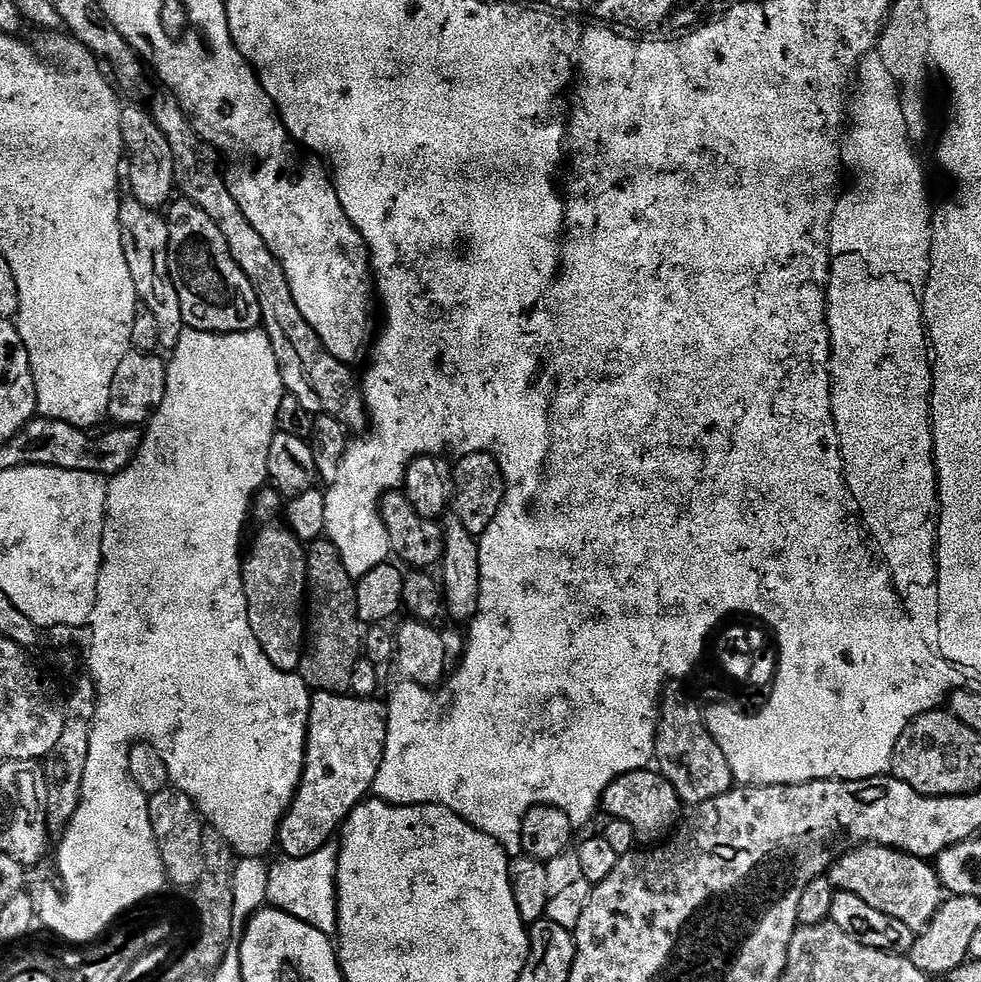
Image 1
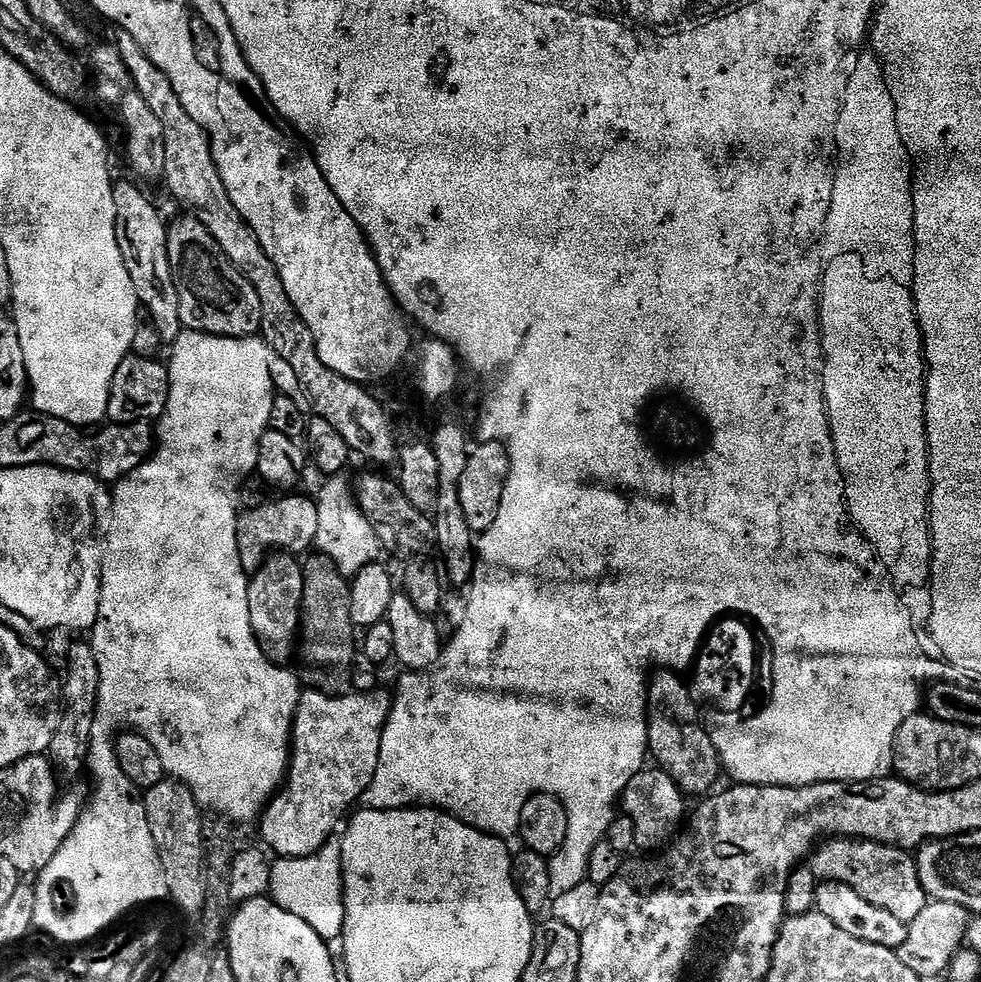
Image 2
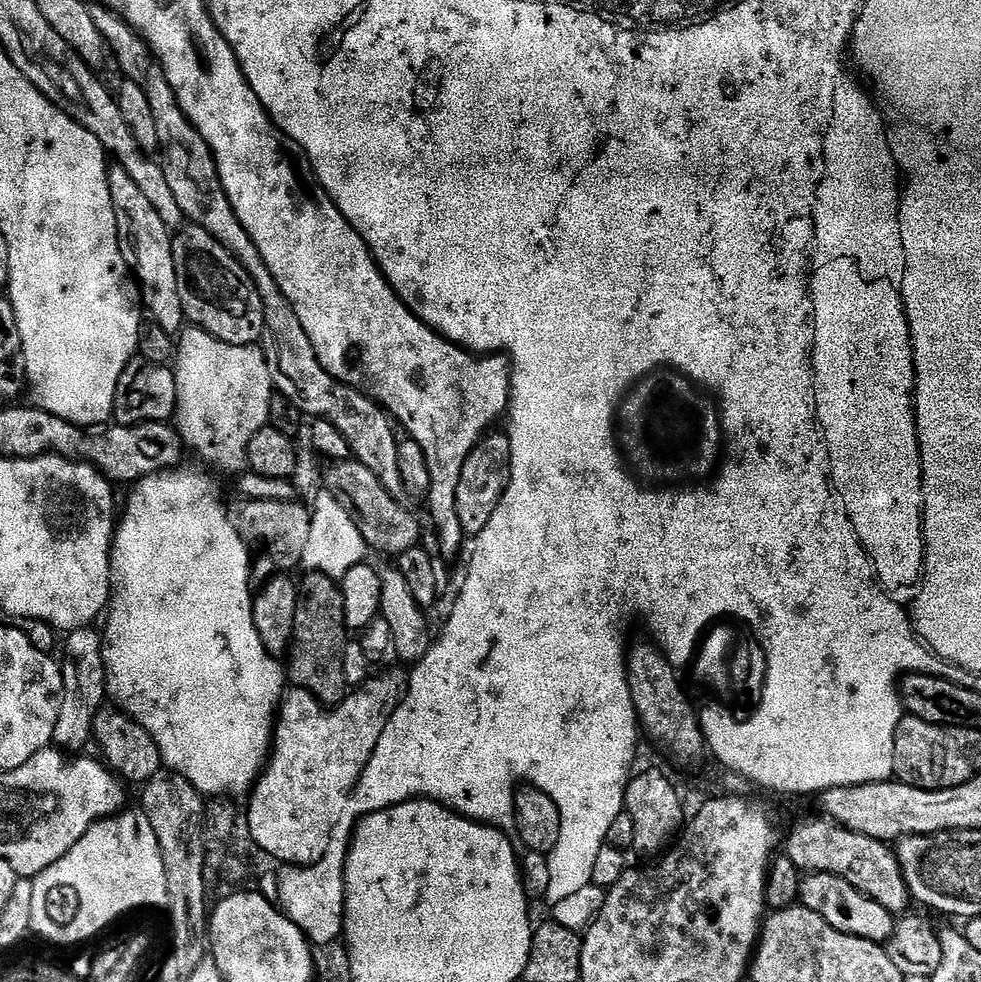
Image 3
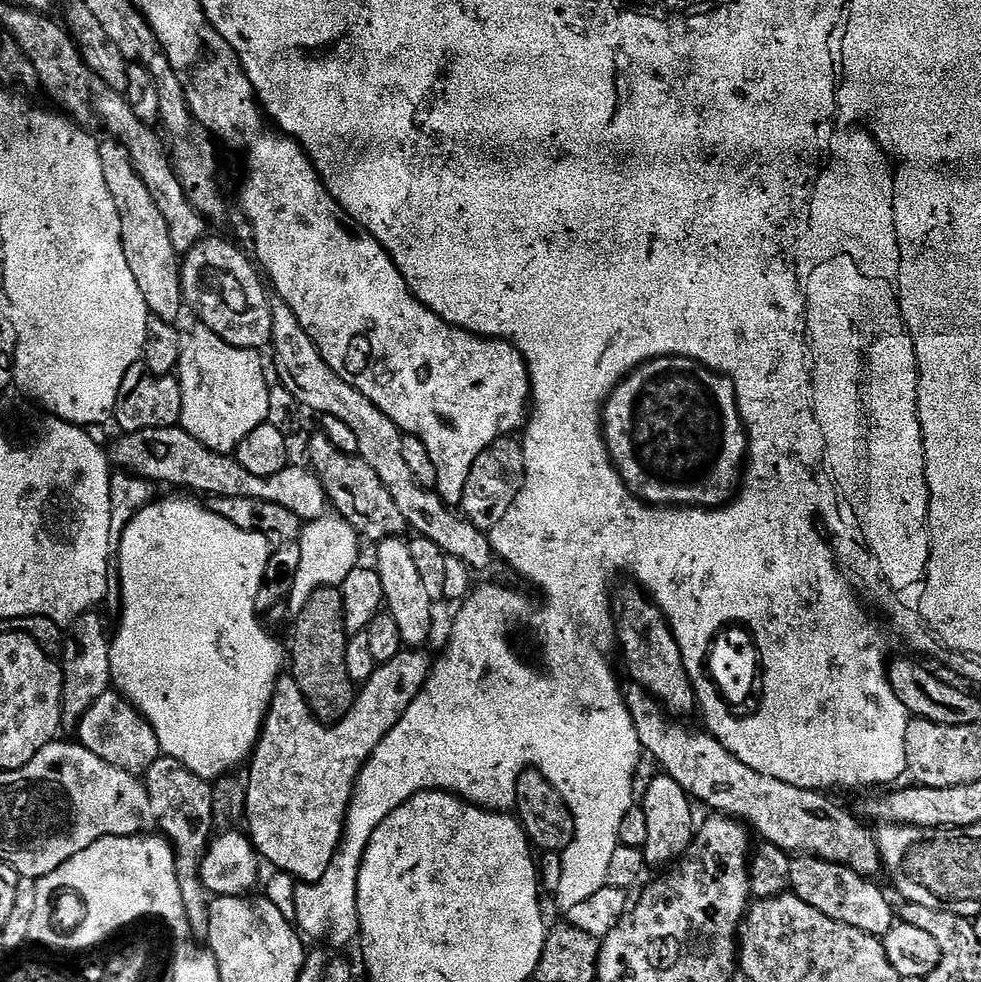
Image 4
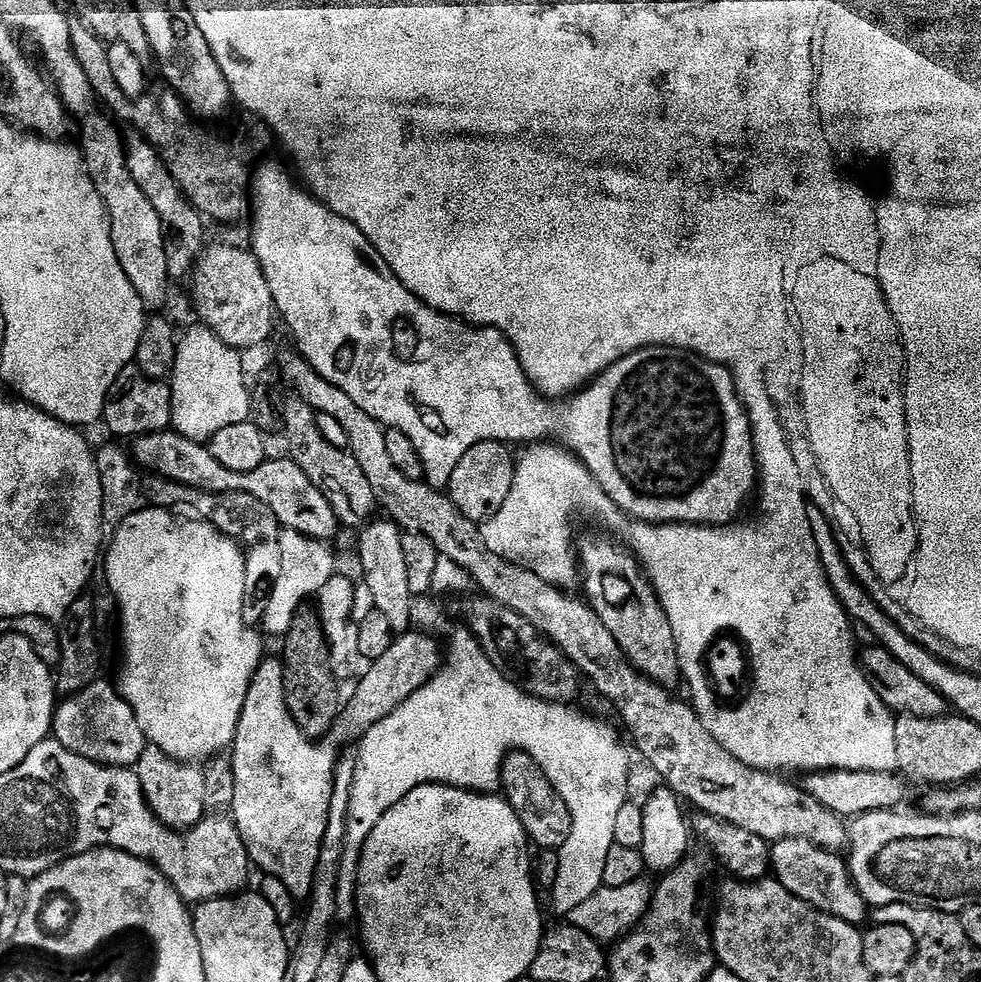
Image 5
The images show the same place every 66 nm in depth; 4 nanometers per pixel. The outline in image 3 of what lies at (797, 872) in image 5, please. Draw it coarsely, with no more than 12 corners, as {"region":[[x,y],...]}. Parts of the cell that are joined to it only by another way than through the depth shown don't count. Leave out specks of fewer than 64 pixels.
{"region":[[808,872],[799,903],[834,930],[892,939],[893,913],[834,873]]}

